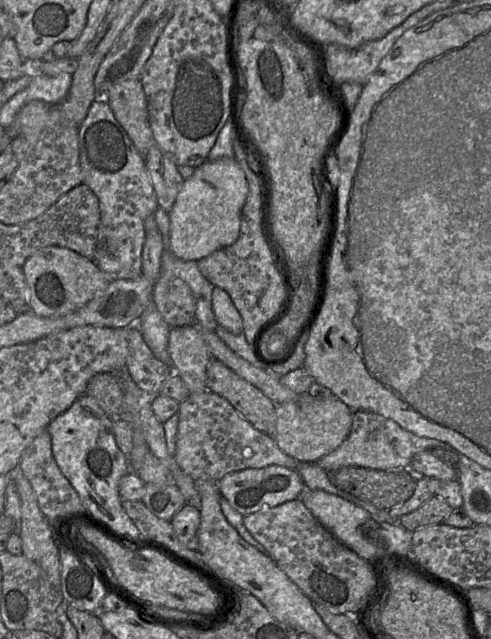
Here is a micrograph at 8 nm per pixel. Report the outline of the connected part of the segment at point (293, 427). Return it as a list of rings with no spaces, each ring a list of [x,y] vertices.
[[[305,393],[291,402],[276,406],[272,437],[287,455],[300,462],[317,462],[345,441],[351,427],[352,410],[339,398],[318,398]]]

